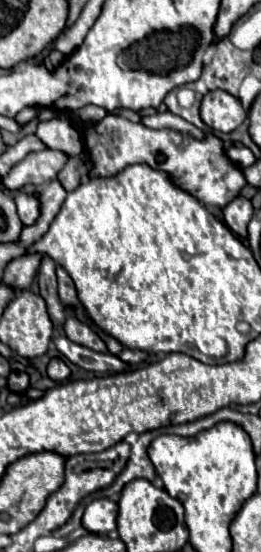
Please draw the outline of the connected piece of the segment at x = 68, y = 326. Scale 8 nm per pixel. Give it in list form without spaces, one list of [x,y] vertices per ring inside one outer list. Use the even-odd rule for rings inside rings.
[[[68,315],[66,323],[64,323],[64,333],[70,341],[74,341],[78,345],[84,345],[92,351],[100,351],[100,353],[108,351],[106,343],[100,339],[100,335],[88,323],[80,321],[76,315]]]

